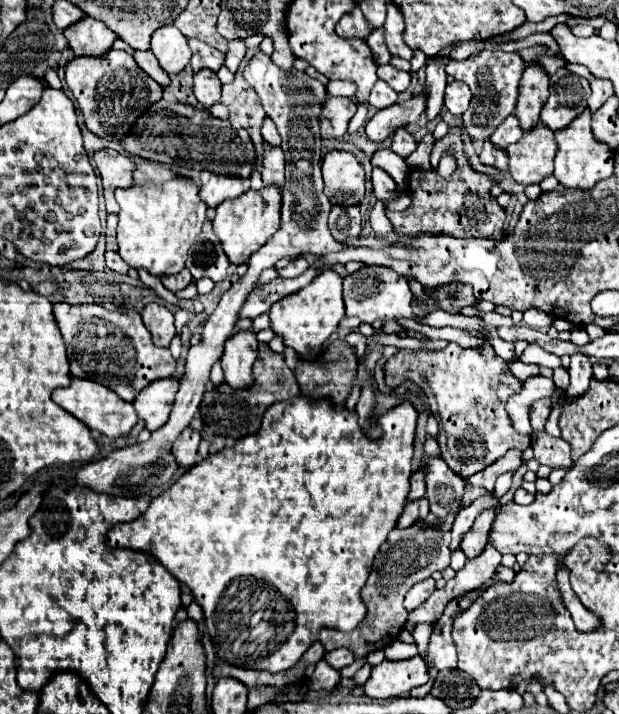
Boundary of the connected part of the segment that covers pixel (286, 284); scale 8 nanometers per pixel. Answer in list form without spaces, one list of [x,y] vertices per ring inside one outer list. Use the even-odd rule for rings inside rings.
[[[311,266],[307,272],[303,272],[297,278],[275,278],[269,284],[263,284],[263,286],[255,288],[251,292],[251,298],[247,298],[243,310],[239,312],[241,318],[245,318],[245,316],[257,318],[259,314],[269,312],[273,302],[277,302],[279,298],[283,298],[287,294],[293,294],[295,290],[307,286],[311,282],[311,278],[315,278],[315,274],[317,274],[317,266]]]

